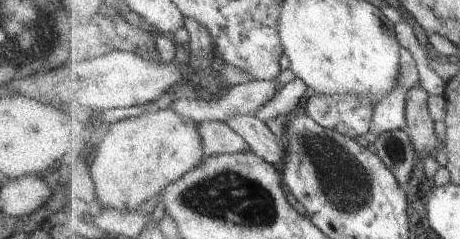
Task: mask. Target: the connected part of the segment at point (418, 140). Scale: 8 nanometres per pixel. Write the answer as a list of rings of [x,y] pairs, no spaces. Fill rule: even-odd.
[[[419,84],[410,92],[406,107],[408,125],[406,131],[417,150],[417,156],[419,155],[422,159],[430,156],[436,160],[435,156],[441,140],[436,132],[435,120],[427,105],[429,96]]]

